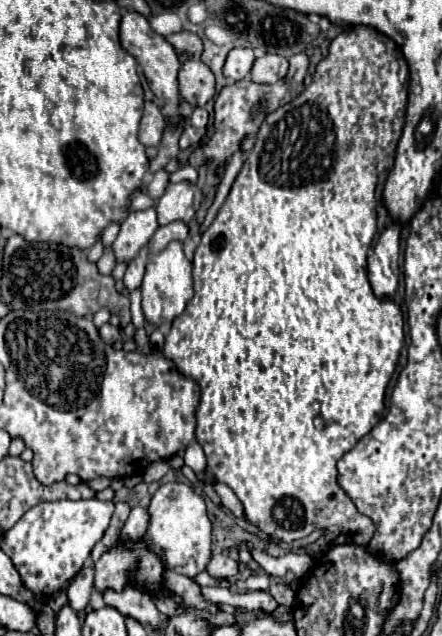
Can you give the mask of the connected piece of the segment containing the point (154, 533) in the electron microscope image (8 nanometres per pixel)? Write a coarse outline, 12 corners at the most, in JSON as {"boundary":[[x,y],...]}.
{"boundary":[[187,484],[151,496],[143,538],[189,578],[211,560],[211,522]]}

